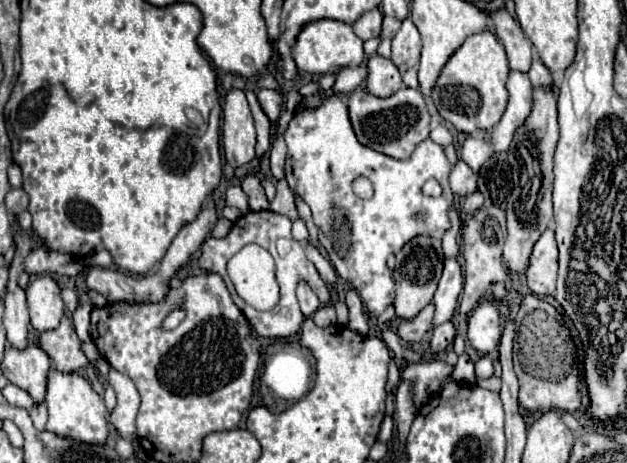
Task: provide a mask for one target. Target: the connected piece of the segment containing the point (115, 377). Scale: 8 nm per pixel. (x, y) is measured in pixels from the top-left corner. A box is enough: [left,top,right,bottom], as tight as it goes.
[109,369,139,445]

